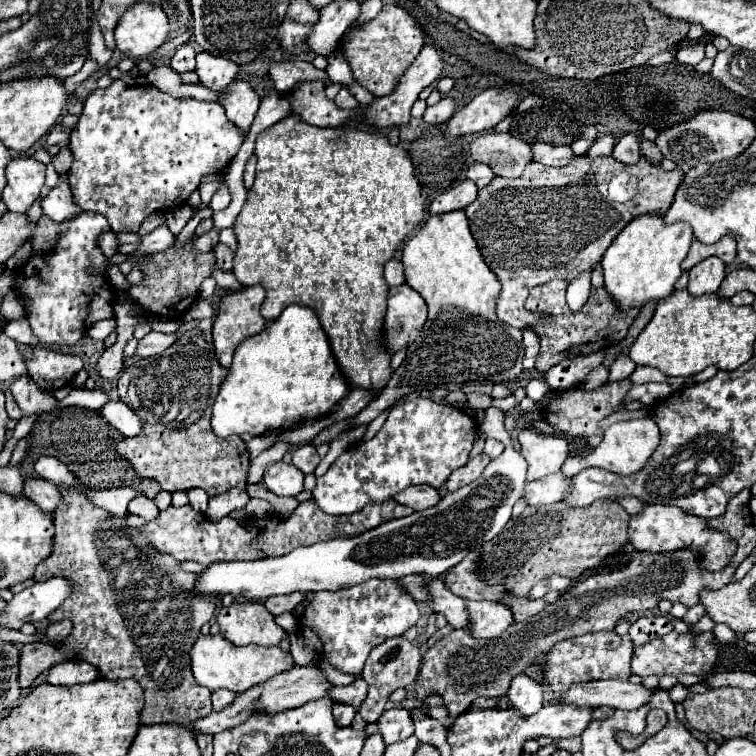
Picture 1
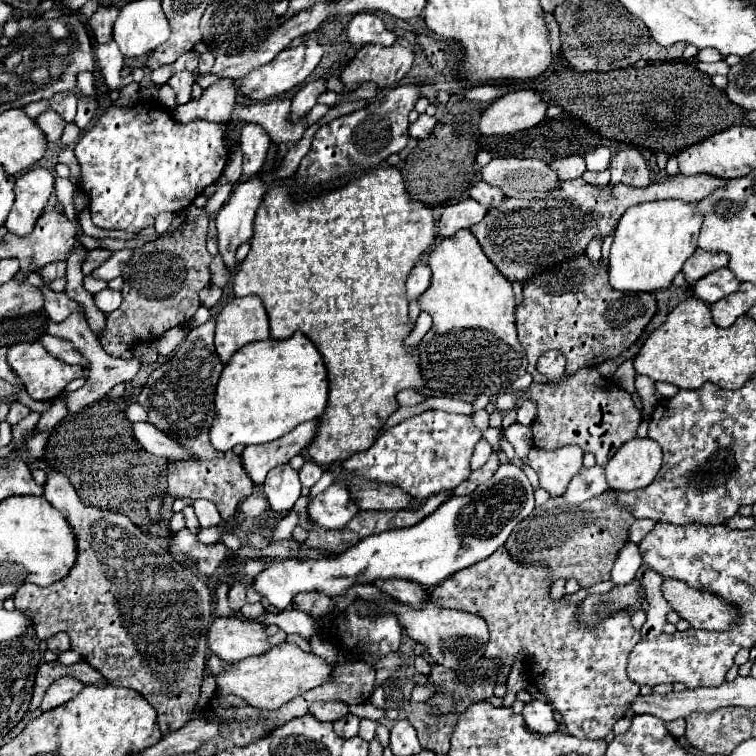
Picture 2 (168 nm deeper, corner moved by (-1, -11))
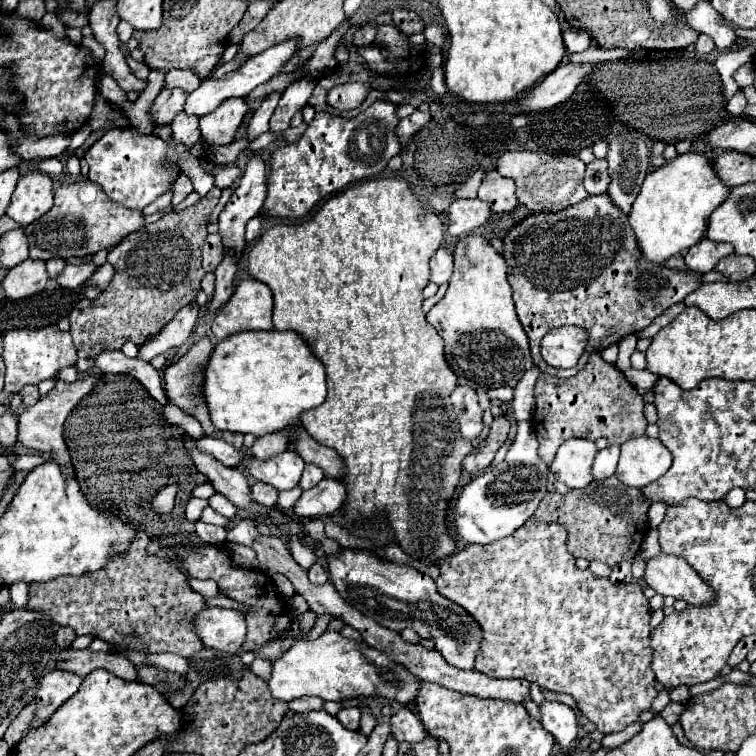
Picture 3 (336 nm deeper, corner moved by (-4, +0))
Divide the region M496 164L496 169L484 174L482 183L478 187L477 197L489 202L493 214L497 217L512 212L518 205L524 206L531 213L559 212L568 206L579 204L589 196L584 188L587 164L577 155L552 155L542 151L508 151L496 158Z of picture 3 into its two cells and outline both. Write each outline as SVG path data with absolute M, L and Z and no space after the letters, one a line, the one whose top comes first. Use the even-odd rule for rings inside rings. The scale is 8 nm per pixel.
M508 151L496 158L496 169L500 175L515 182L518 205L531 213L559 212L588 198L584 188L587 164L577 155L552 155L537 151Z
M491 169L484 174L478 187L477 197L489 202L495 216L512 212L518 206L515 182L499 174L497 169Z

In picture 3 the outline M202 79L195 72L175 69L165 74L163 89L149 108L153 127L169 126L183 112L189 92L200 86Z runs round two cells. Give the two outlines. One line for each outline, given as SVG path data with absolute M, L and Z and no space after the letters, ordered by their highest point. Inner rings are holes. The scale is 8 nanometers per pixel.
M175 69L165 74L163 89L180 88L192 92L200 86L202 79L195 72Z
M180 88L162 89L149 108L153 127L172 125L175 116L183 112L188 93Z

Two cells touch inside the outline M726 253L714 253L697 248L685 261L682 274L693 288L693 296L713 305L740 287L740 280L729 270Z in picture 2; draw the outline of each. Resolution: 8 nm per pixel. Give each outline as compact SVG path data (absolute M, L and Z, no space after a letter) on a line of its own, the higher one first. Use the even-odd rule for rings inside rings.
M697 248L693 255L685 261L682 268L682 274L685 276L685 281L689 286L698 283L698 279L704 277L708 273L723 269L729 265L729 257L726 253L714 253L703 251Z
M728 267L717 269L698 279L698 283L692 286L693 296L703 300L707 305L713 305L740 287L740 280Z

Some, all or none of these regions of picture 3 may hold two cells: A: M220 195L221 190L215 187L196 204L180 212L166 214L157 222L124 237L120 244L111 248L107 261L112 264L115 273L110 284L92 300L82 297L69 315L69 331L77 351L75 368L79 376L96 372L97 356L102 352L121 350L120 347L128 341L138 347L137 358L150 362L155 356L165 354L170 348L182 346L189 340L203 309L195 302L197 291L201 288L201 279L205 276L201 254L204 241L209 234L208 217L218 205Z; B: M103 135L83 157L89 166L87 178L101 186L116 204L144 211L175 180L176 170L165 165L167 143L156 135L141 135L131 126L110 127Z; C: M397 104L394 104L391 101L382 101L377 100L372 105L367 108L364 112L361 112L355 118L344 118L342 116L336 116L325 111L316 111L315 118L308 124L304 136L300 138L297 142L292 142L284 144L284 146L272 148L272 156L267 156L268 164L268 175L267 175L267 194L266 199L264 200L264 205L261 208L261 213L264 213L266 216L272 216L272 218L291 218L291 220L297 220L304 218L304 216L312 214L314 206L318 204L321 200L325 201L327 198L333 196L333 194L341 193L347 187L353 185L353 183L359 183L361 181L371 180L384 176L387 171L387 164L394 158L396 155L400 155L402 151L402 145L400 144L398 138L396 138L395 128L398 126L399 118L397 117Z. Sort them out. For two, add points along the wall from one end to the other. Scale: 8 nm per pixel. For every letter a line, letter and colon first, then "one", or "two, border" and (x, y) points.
A: two, border (194, 301), (186, 303), (157, 334), (144, 341), (138, 347)
B: one
C: one

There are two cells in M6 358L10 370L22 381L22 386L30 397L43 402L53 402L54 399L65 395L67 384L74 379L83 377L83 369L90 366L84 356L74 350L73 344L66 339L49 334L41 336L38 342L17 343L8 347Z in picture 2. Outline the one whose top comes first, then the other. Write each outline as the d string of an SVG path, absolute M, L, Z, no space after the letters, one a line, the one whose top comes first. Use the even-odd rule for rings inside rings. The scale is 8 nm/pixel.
M46 334L41 336L38 342L52 357L61 359L65 363L79 365L82 368L88 368L90 366L90 363L84 359L84 356L74 350L73 344L66 339L60 339L60 337Z
M39 342L17 343L12 347L8 347L6 358L8 359L10 370L18 376L27 393L36 401L53 402L54 399L63 394L65 395L65 388L69 382L83 377L84 368L52 357Z

